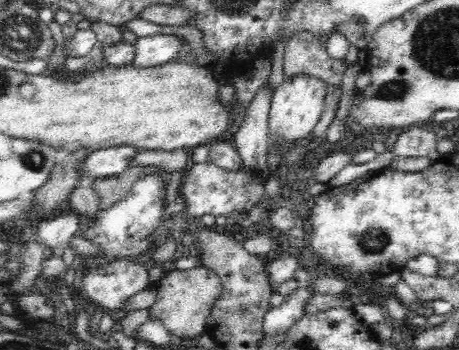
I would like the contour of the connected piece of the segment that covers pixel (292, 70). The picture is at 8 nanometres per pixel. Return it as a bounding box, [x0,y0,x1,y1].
[282,31,346,85]

